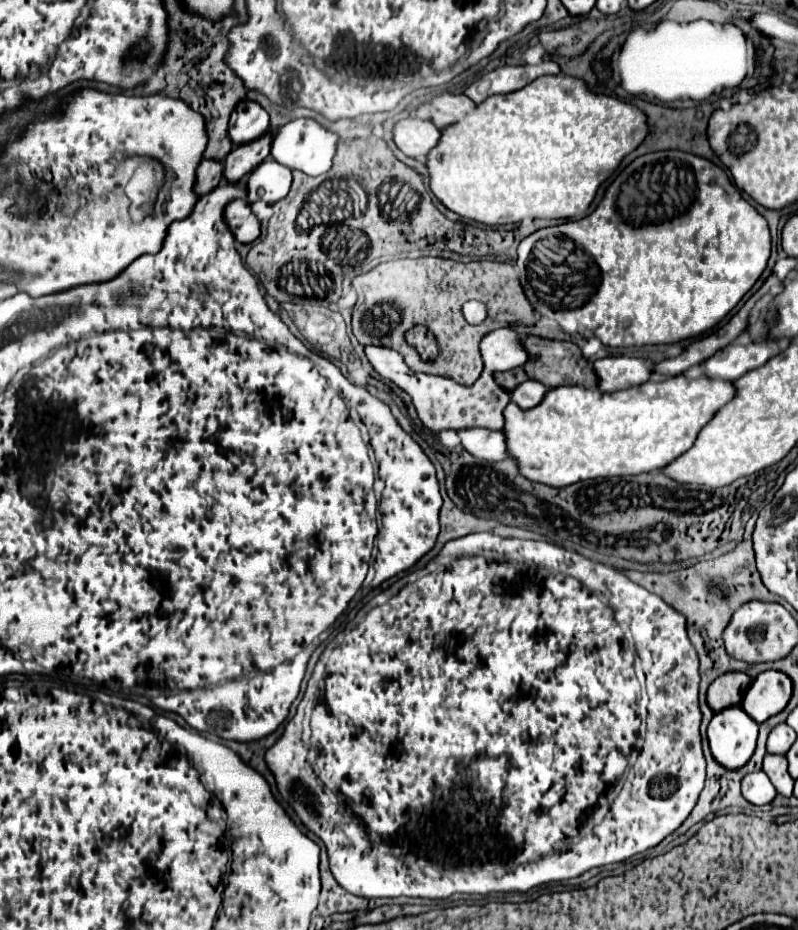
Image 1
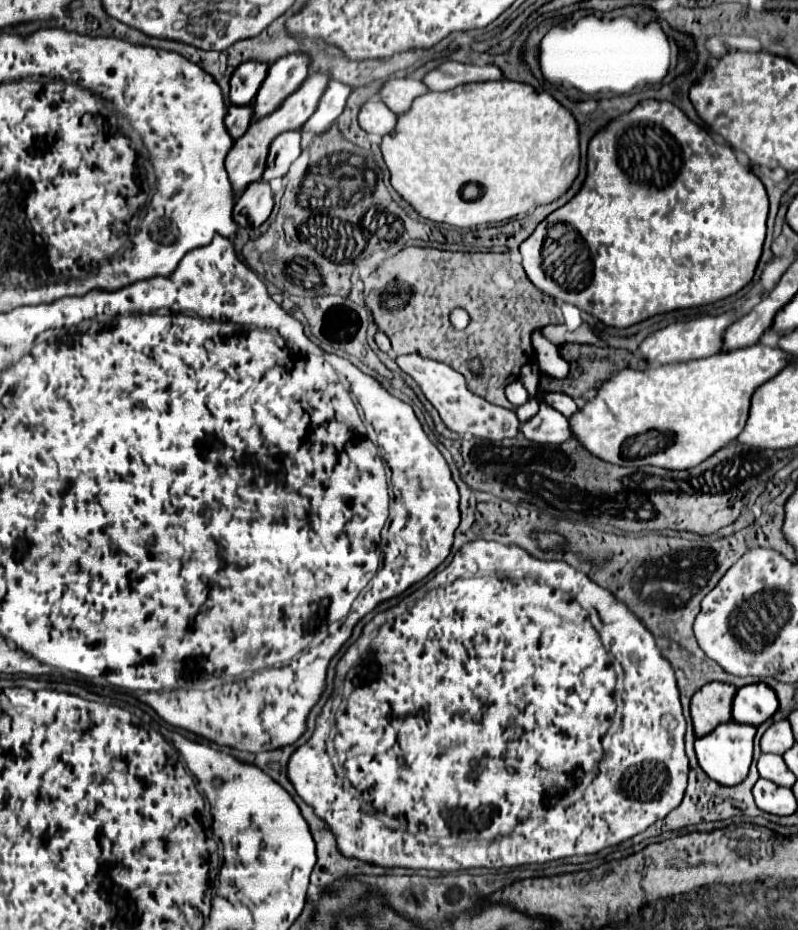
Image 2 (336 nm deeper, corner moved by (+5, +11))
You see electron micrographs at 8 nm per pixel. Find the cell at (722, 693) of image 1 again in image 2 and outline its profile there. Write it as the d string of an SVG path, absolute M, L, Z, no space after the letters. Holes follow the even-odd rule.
M710 683L694 693L690 711L696 737L704 737L718 725L728 723L732 719L730 711L734 693L736 689L726 683Z

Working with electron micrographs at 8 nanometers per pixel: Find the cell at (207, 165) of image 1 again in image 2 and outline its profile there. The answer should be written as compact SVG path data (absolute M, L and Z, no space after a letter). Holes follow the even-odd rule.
M230 105L228 115L226 115L226 127L228 127L228 133L234 141L246 133L246 129L252 121L252 115L254 115L252 105L242 105L242 107Z

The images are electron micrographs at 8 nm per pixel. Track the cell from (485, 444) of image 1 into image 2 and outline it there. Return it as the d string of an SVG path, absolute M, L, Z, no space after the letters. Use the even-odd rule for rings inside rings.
M540 401L538 415L524 423L520 433L536 443L564 443L566 439L574 437L570 431L570 421L544 401Z

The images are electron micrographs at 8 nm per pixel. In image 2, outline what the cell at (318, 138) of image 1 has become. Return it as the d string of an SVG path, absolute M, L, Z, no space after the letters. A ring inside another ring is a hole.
M332 79L326 93L322 95L322 99L318 103L316 113L306 121L304 129L312 131L316 135L324 133L342 115L346 99L348 99L350 93L352 93L350 85L344 85L344 83L338 83L338 81Z

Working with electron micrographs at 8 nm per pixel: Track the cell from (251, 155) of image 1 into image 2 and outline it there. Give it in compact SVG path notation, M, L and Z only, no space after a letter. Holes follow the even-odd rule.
M304 53L286 55L274 61L256 95L254 117L264 117L270 115L274 109L278 109L278 105L288 95L292 95L308 77L308 67L310 67L310 57Z

